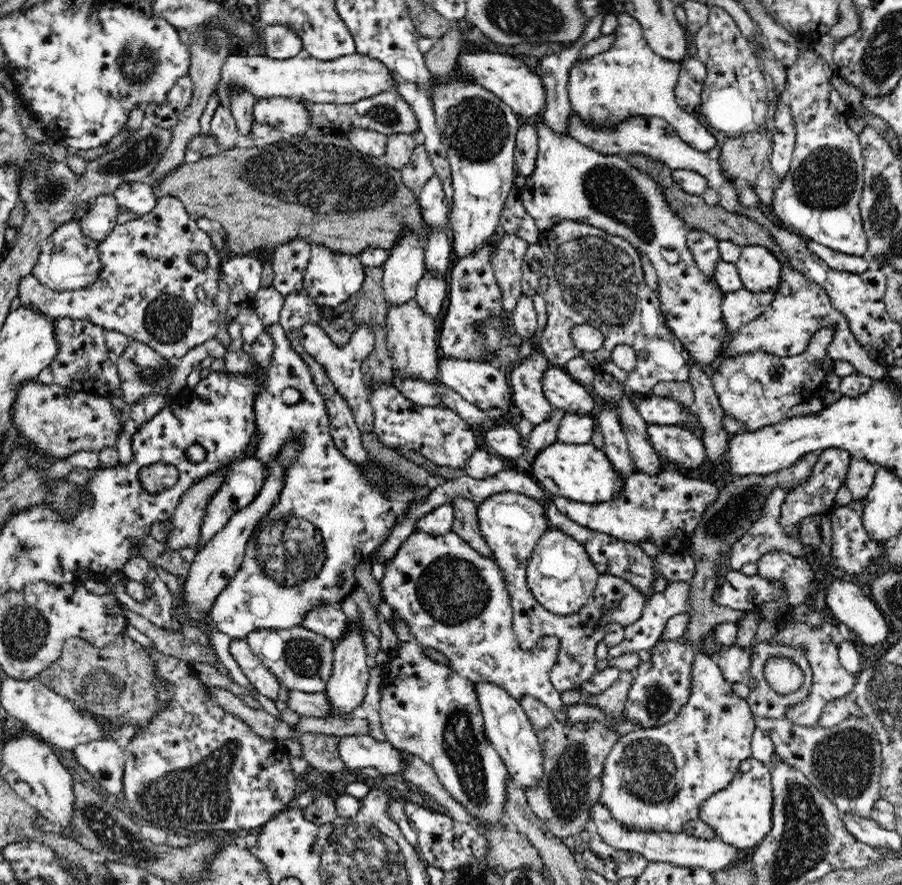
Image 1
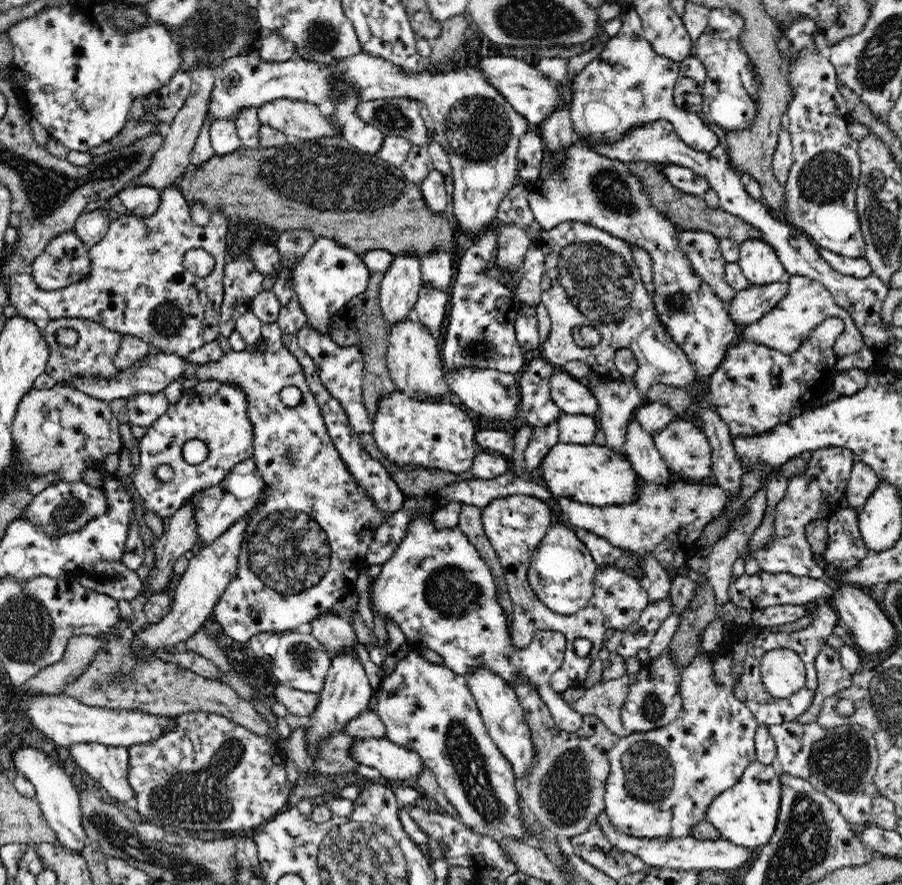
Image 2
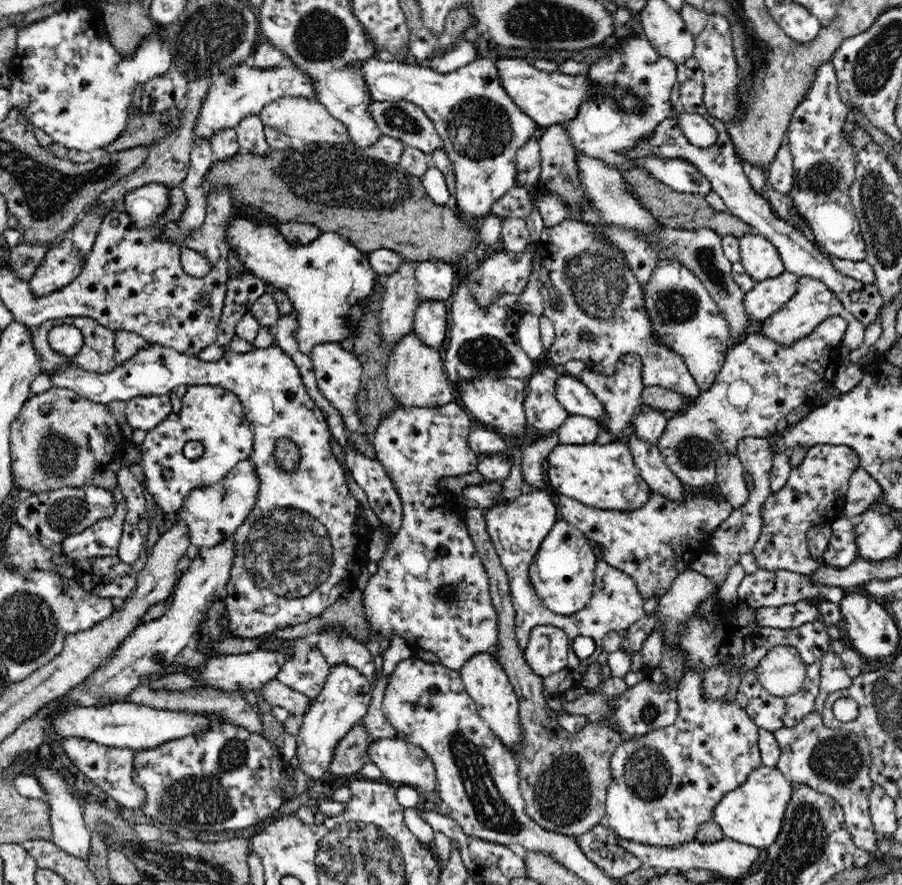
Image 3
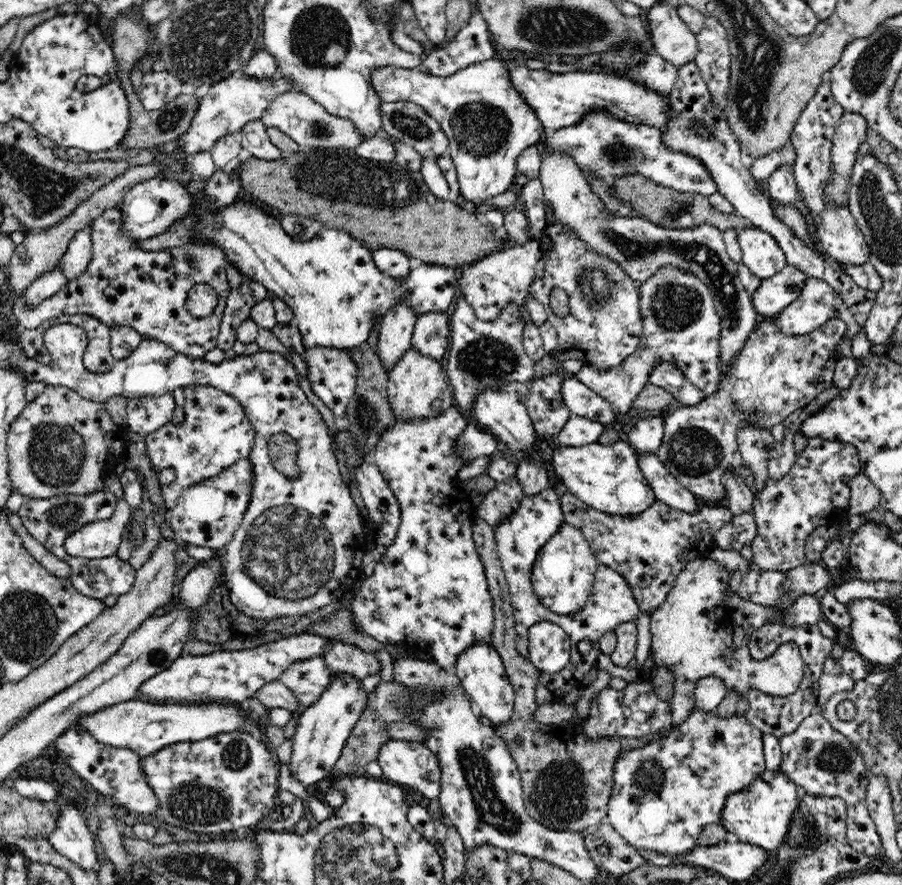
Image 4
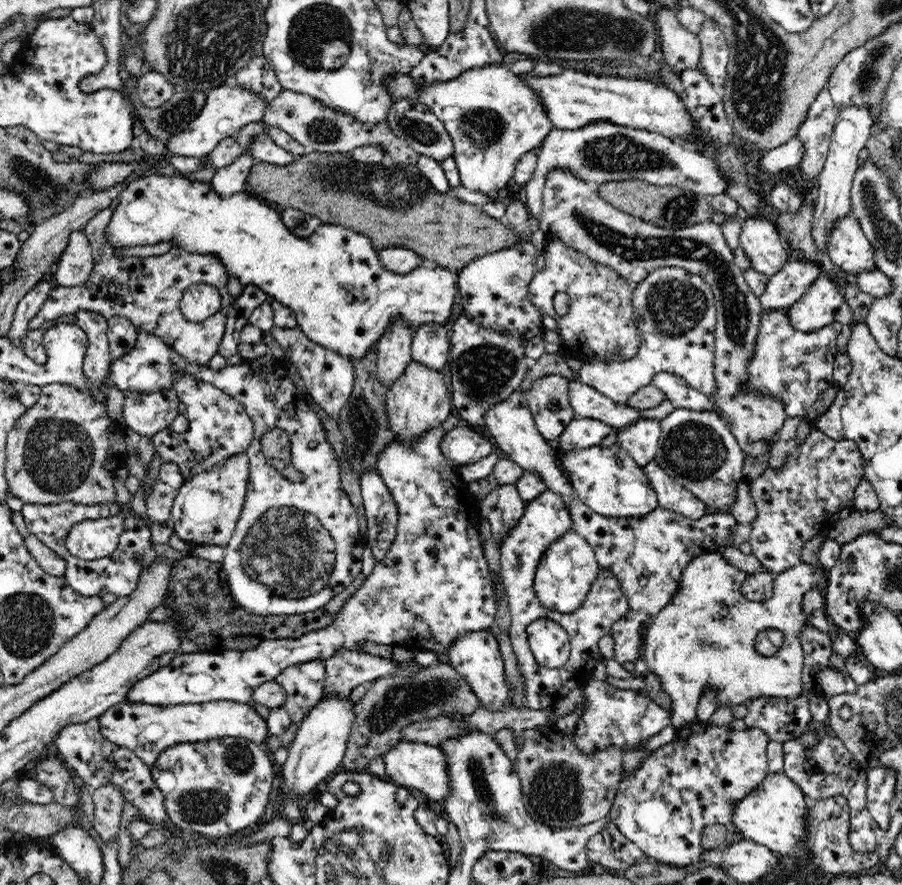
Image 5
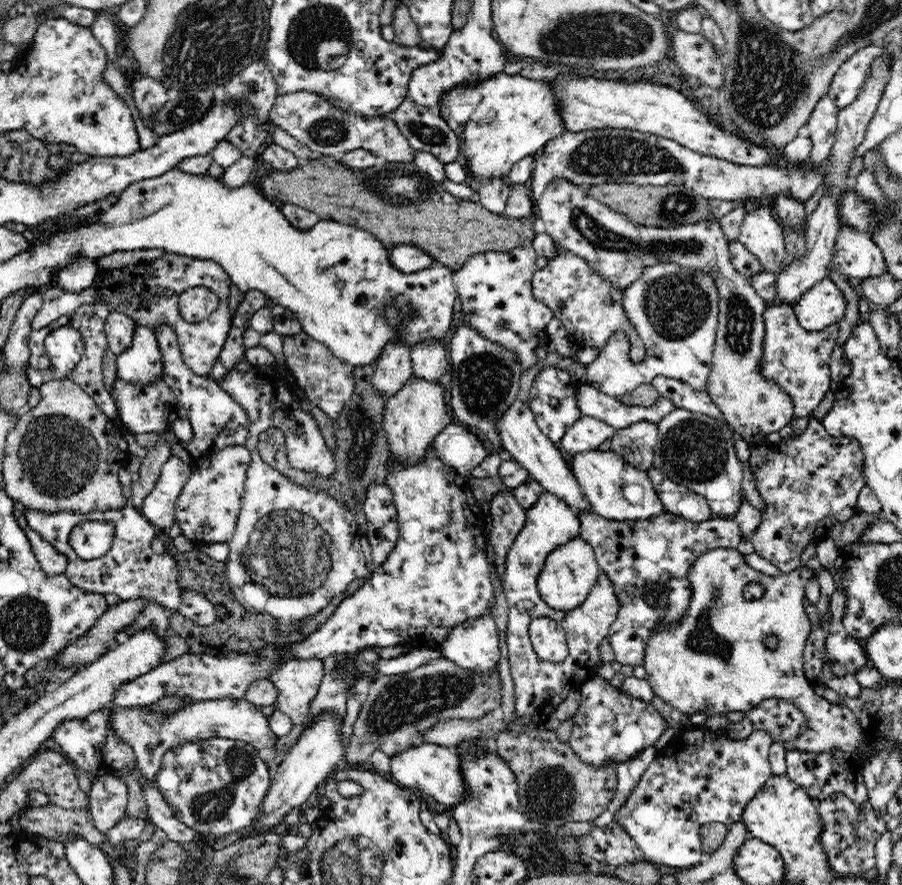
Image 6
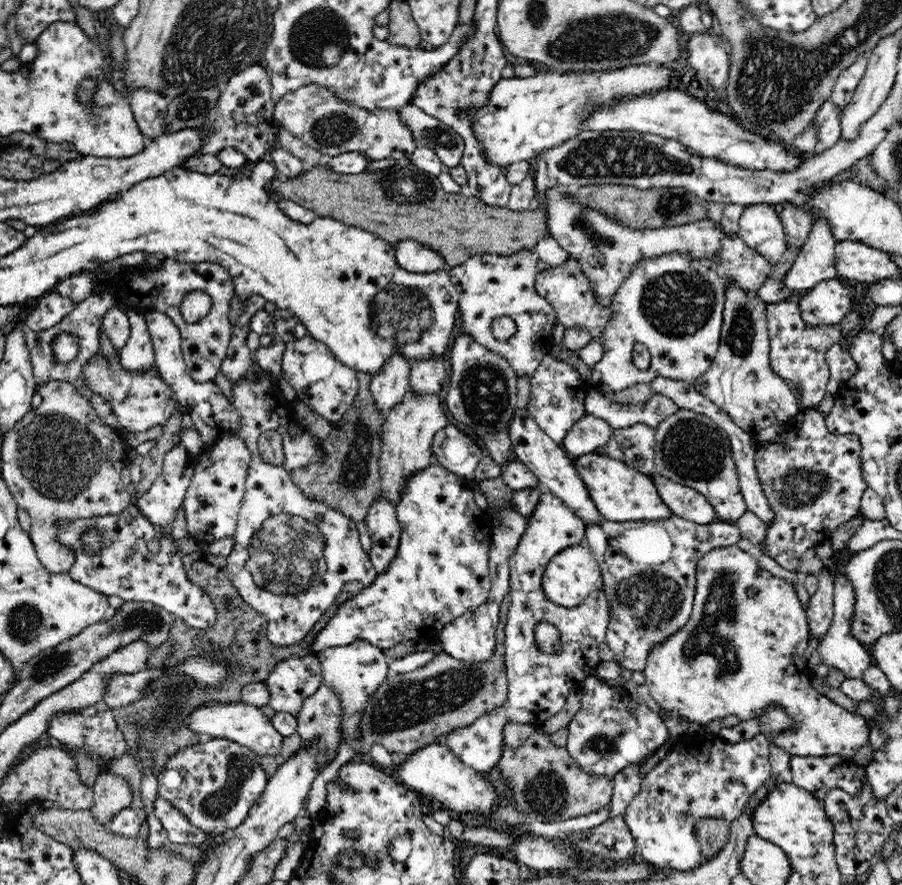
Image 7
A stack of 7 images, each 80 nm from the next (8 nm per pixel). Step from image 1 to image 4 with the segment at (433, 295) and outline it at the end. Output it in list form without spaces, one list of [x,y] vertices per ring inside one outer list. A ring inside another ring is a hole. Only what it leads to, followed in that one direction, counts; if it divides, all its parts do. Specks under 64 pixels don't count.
[[[424,313],[417,316],[411,346],[428,355],[430,359],[441,361],[449,350],[450,323],[446,313]]]

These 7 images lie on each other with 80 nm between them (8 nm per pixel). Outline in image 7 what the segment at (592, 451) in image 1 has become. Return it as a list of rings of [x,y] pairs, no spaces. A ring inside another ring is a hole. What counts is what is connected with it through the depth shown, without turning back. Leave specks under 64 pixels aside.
[[[597,452],[575,457],[574,462],[580,479],[586,484],[590,499],[604,519],[614,522],[655,521],[673,515],[649,476],[624,462]]]

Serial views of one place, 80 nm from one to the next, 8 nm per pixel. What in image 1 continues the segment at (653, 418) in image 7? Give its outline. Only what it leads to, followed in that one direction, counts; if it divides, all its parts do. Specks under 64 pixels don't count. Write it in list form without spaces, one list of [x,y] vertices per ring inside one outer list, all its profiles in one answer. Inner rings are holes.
[[[550,365],[543,374],[542,390],[547,401],[567,413],[586,415],[594,408],[596,396],[576,382],[564,368]]]

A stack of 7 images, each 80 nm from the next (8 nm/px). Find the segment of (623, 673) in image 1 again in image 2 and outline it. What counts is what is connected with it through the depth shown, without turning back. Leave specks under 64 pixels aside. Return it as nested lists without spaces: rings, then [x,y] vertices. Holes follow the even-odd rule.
[[[628,674],[616,680],[606,680],[586,688],[584,696],[570,704],[580,715],[591,714],[600,720],[619,738],[626,736],[620,716],[632,677]]]

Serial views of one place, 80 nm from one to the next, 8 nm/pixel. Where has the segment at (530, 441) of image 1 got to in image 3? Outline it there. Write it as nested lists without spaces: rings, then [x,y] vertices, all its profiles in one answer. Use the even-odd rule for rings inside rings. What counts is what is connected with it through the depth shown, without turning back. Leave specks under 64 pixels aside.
[[[557,431],[542,432],[542,436],[534,439],[522,450],[521,472],[528,489],[540,491],[548,487],[546,468],[542,465],[552,449],[558,444]]]

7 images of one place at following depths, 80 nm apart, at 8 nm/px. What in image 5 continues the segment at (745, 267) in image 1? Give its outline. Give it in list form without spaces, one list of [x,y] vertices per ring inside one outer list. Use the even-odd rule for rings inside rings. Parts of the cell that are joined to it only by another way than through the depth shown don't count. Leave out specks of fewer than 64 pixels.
[[[744,217],[739,246],[747,254],[752,269],[766,276],[777,274],[790,262],[781,233],[771,218]]]

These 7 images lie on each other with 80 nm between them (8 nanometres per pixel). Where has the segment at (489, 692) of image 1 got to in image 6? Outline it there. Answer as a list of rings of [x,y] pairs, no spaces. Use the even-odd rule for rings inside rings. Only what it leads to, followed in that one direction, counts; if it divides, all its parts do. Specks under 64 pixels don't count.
[[[491,611],[491,615],[466,620],[466,622],[458,624],[456,628],[452,628],[438,650],[441,651],[444,657],[455,662],[460,668],[471,670],[471,672],[487,672],[487,674],[490,674],[498,666],[498,660],[500,660],[498,639],[498,631]]]

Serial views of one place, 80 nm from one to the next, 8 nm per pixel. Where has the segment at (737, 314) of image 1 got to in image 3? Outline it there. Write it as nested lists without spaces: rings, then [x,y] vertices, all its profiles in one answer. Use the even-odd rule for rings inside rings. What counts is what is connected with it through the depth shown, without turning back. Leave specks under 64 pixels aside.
[[[785,272],[783,276],[757,282],[752,290],[744,293],[744,310],[750,320],[763,321],[780,310],[798,286],[798,277]]]

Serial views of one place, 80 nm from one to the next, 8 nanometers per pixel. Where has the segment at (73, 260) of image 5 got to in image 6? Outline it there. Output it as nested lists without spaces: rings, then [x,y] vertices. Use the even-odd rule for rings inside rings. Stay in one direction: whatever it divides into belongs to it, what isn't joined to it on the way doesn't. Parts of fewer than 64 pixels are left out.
[[[78,257],[74,264],[70,264],[66,270],[62,270],[55,276],[54,286],[64,291],[79,293],[94,282],[99,270],[94,260],[89,260],[88,257]]]

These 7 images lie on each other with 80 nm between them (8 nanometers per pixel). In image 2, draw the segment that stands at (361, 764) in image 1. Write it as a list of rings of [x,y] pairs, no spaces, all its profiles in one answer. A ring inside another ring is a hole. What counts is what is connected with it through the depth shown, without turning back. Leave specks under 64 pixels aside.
[[[385,736],[356,740],[351,757],[358,765],[377,768],[382,780],[392,780],[394,784],[403,780],[417,780],[419,774],[426,769],[420,755],[394,745]]]

